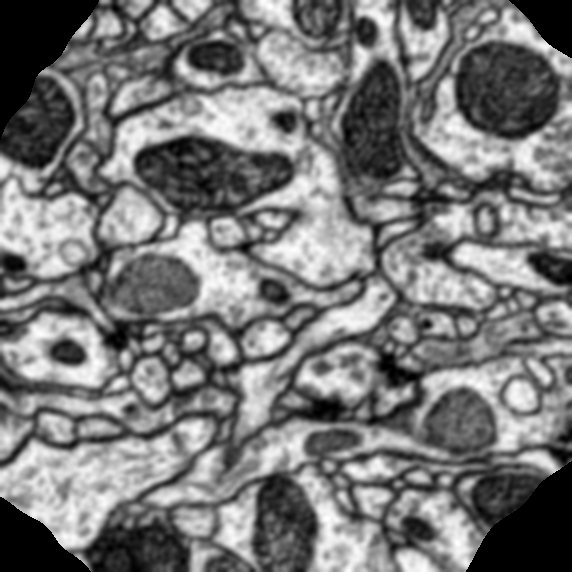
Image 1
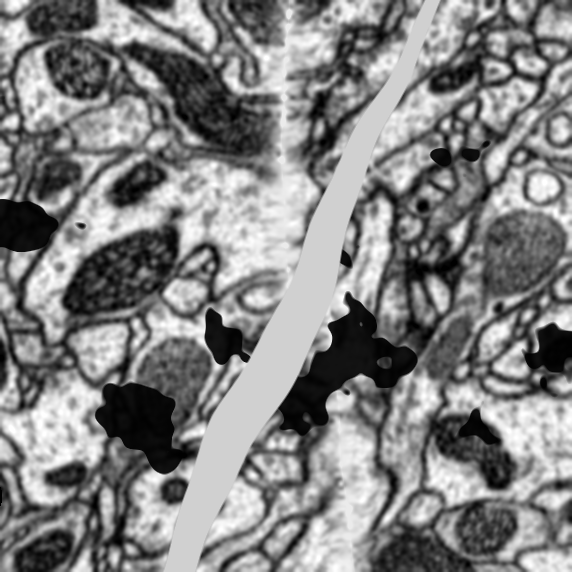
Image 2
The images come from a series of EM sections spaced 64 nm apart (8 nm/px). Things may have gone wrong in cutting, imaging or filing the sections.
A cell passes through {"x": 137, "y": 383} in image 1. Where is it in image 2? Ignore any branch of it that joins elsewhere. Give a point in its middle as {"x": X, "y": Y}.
{"x": 279, "y": 468}

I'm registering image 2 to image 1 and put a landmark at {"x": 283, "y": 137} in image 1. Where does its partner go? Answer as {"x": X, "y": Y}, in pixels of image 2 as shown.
{"x": 156, "y": 187}

